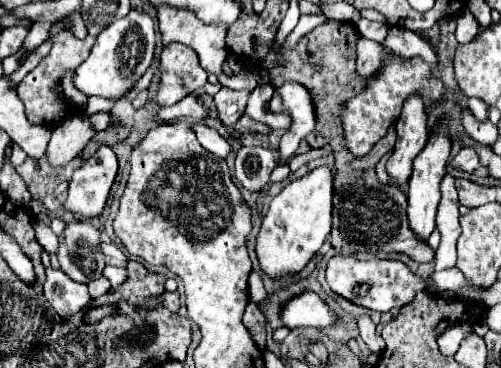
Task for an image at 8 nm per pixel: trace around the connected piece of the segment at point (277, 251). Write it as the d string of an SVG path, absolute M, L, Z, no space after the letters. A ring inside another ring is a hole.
M319 166L313 172L289 182L269 206L263 218L261 232L257 234L257 258L261 270L269 276L285 276L305 268L313 254L323 246L331 232L333 220L333 194L335 194L335 170Z

